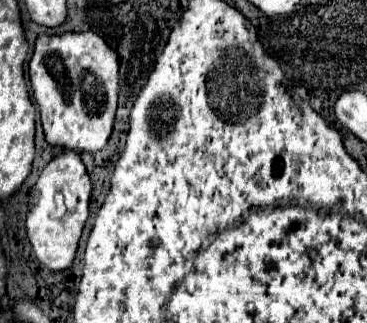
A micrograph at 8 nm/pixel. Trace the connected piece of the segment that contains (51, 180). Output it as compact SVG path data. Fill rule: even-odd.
M61 151L57 157L53 157L45 165L41 177L37 179L37 183L31 191L29 213L27 213L27 223L25 223L27 237L33 245L33 251L45 267L49 267L53 271L63 271L63 269L71 267L81 231L89 217L89 199L91 199L91 179L81 161L81 155L77 151ZM55 193L61 193L65 197L67 211L63 217L53 217Z

